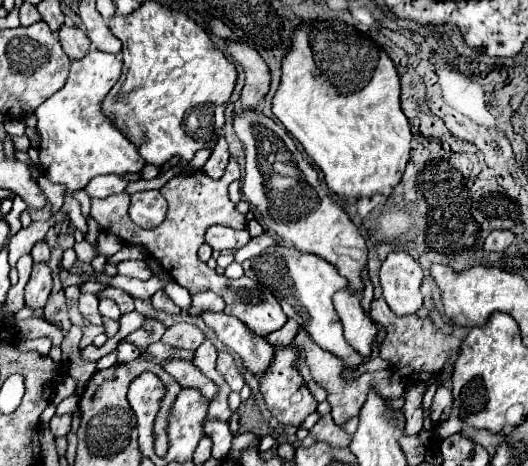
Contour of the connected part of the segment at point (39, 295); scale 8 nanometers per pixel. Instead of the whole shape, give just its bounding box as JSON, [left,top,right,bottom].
[25,262,51,308]

